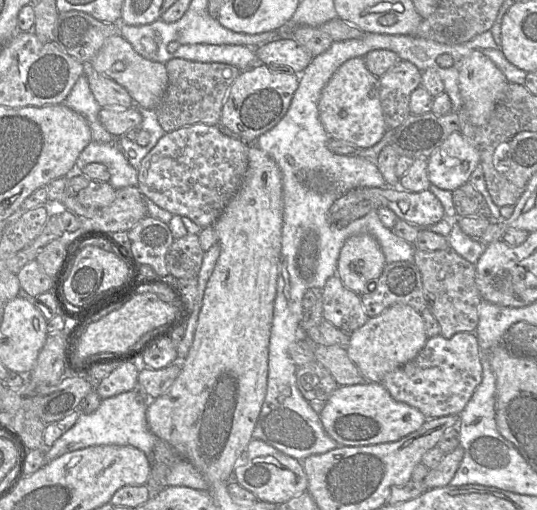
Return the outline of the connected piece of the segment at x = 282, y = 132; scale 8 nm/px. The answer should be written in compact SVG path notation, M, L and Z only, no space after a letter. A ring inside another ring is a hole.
M488 30L476 35L471 40L449 45L433 40L417 37L415 35L388 35L388 34L365 34L362 38L345 41L333 41L331 46L322 54L314 56L311 63L299 75L299 85L295 91L291 104L282 119L269 131L259 136L256 142L249 145L256 145L278 164L282 172L283 184L283 227L281 240L281 255L279 261L279 272L277 280L277 292L273 309L273 321L269 340L268 357L268 383L267 392L257 419L252 437L260 439L280 450L286 455L303 461L313 454L321 454L339 446L324 429L320 416L315 412L308 400L304 398L297 386L296 370L297 365L289 355L289 346L301 335L301 320L303 318L302 299L305 292L311 288L323 288L327 279L337 275L337 262L341 248L345 241L355 235L370 234L378 241L387 263L405 261L414 263L414 247L411 243L396 236L391 229L382 224L377 211L370 211L365 216L352 221L345 227L337 227L328 220L328 211L332 204L348 191L356 188L379 188L385 187L386 182L380 173L376 161L360 155L339 155L327 148L330 139L319 119L318 102L323 88L326 86L335 71L347 60L355 57L364 57L373 50L390 50L398 55L401 60L407 60L414 64L420 71L433 68L437 71L444 84L444 92L448 94L451 101L451 112L458 112L462 107L462 98L459 92L459 68L461 60L475 50L485 48L498 49L492 33ZM440 55L450 55L453 58L453 65L447 68L440 67L437 58Z

